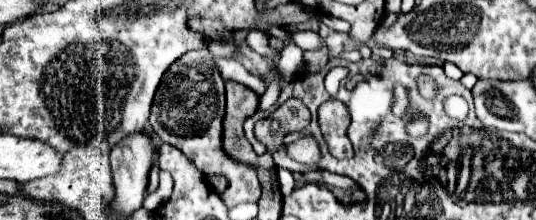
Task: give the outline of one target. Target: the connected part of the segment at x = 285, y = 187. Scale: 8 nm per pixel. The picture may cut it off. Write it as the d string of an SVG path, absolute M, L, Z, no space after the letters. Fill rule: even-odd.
M278 169L278 183L280 183L280 191L282 195L290 195L292 189L294 189L294 177L288 169Z

